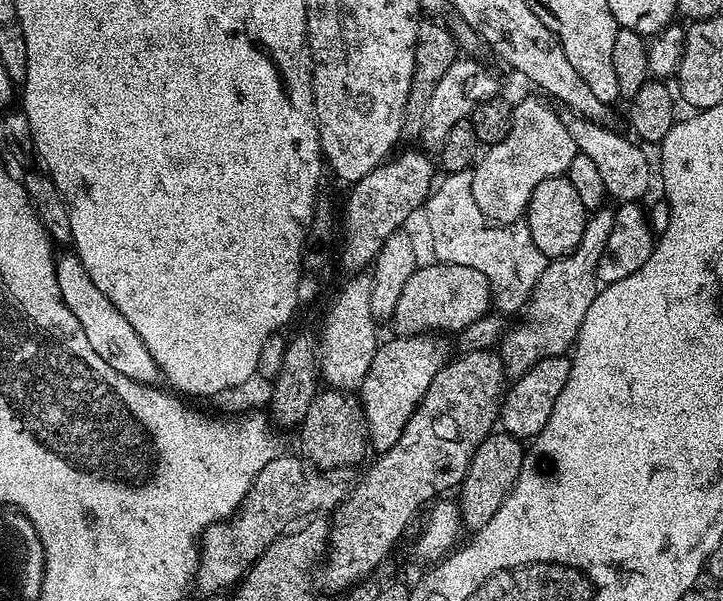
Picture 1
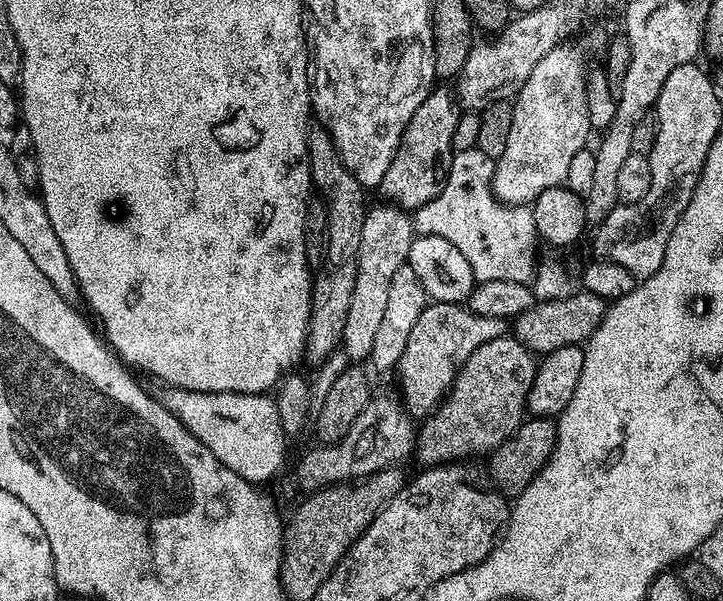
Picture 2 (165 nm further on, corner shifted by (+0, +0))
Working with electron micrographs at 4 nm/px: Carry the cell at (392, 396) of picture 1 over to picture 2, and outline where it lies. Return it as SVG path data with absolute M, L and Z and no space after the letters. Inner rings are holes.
M425 303L422 314L418 314L418 322L414 322L414 330L410 330L410 342L406 342L406 350L402 350L398 365L398 392L409 416L424 418L439 408L441 400L447 397L449 388L456 381L456 373L466 362L466 358L470 358L470 354L474 354L478 346L505 335L505 332L506 324L503 319L484 317L472 312L463 303Z

